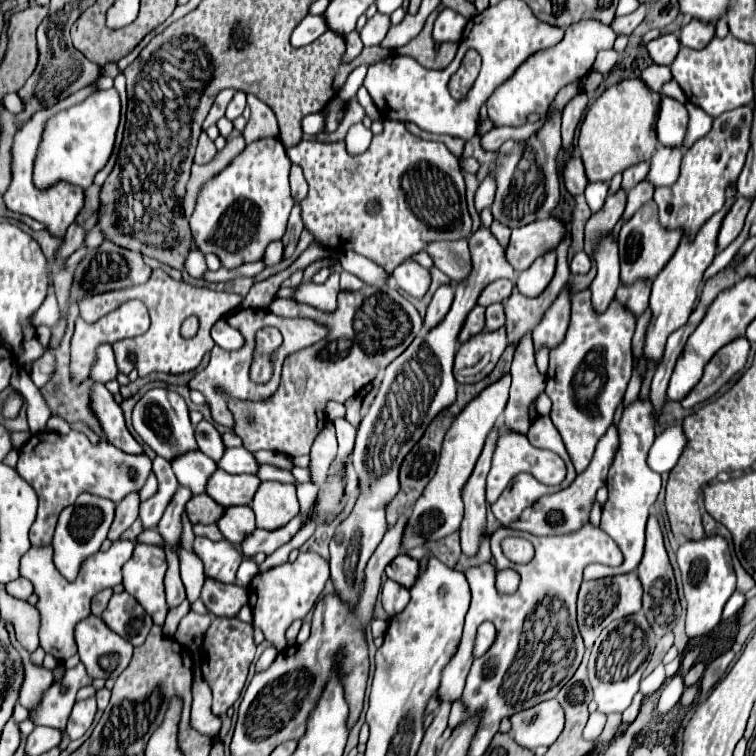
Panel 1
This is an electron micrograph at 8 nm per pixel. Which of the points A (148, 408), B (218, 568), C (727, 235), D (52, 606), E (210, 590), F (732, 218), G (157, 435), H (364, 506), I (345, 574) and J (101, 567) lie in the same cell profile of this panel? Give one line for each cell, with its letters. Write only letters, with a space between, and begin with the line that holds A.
A G
B
C F
D J
E
H I

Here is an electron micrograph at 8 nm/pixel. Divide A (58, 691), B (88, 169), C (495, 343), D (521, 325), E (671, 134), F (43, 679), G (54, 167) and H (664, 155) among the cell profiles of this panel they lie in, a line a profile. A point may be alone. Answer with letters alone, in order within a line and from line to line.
A
B G
C
D
E
F
H

